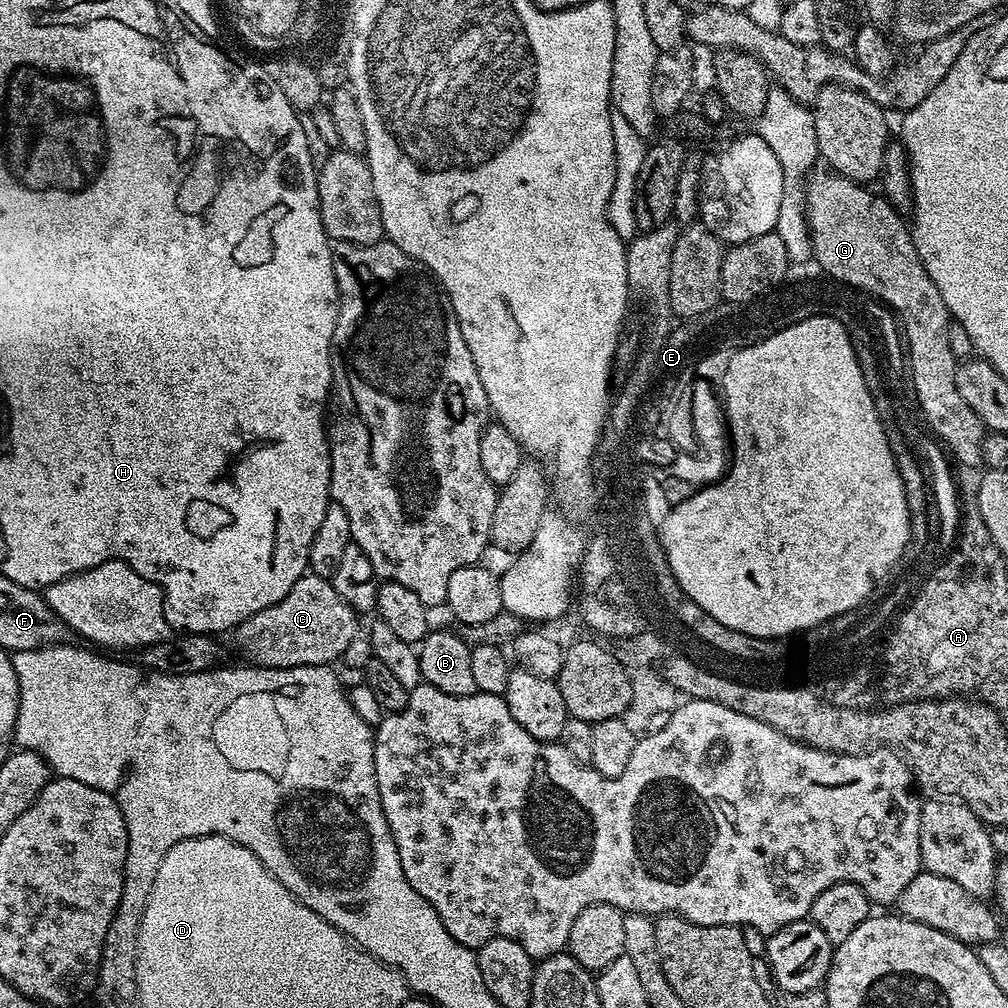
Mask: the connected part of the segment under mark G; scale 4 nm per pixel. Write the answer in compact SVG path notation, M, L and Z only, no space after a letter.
M831 170L820 171L813 171L804 186L809 234L816 239L812 247L815 263L820 263L826 275L852 288L861 288L861 293L879 298L895 313L906 345L910 388L923 423L944 437L947 447L956 450L965 469L979 469L984 463L982 442L986 429L978 414L958 394L958 386L954 386L958 362L950 354L948 304L942 302L938 286L934 286L918 258L905 217L903 220L903 215L883 195L875 196L871 187L837 176Z

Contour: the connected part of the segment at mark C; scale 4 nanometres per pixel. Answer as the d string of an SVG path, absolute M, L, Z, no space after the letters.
M305 574L290 586L290 594L266 610L258 610L234 630L236 644L249 665L258 668L335 665L335 660L356 640L358 614L334 590L326 576Z

